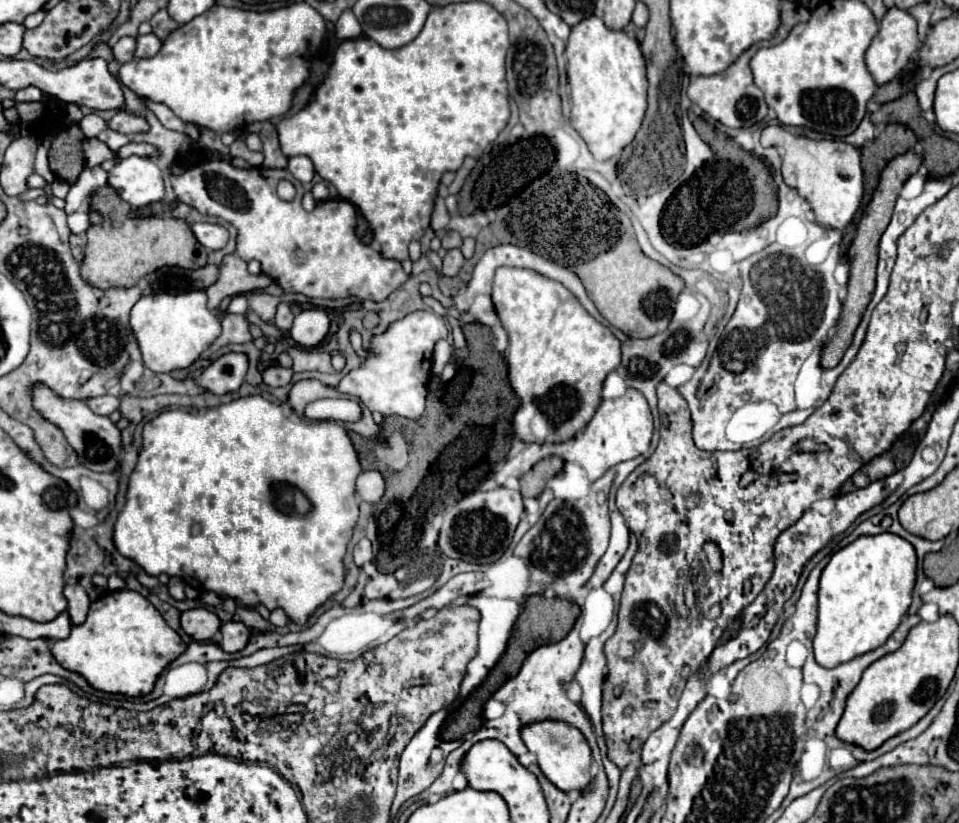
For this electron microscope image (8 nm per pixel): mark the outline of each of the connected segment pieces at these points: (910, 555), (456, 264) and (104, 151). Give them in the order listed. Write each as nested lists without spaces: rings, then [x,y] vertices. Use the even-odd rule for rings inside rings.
[[[895,534],[861,536],[835,552],[821,572],[815,660],[835,668],[885,644],[911,606],[917,556],[913,546]]]
[[[449,250],[447,256],[443,258],[443,270],[441,270],[441,274],[443,276],[457,276],[459,268],[463,266],[463,262],[465,262],[465,258],[463,258],[461,250]]]
[[[99,138],[85,140],[83,154],[85,154],[85,166],[87,168],[93,168],[97,164],[103,164],[105,160],[111,160],[115,156],[113,150],[109,150],[109,146],[103,140],[99,140]]]

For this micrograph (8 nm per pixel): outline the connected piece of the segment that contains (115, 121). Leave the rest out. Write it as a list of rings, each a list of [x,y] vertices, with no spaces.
[[[117,110],[117,114],[109,122],[109,128],[117,130],[121,134],[133,136],[139,132],[149,132],[149,122],[141,114],[135,114],[129,110]]]

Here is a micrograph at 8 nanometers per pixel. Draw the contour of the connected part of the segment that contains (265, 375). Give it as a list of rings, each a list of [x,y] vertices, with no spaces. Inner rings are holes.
[[[269,366],[261,372],[261,378],[267,386],[275,388],[275,386],[287,386],[291,382],[291,374],[293,370],[283,368],[283,366]]]

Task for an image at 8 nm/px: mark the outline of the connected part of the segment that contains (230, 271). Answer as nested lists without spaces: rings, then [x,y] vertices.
[[[237,254],[225,256],[219,270],[221,270],[219,280],[205,290],[211,310],[215,310],[225,296],[235,296],[243,294],[243,292],[257,290],[258,282],[273,282],[269,276],[265,276],[263,273],[260,273],[259,276],[249,274],[247,262],[241,260]]]

